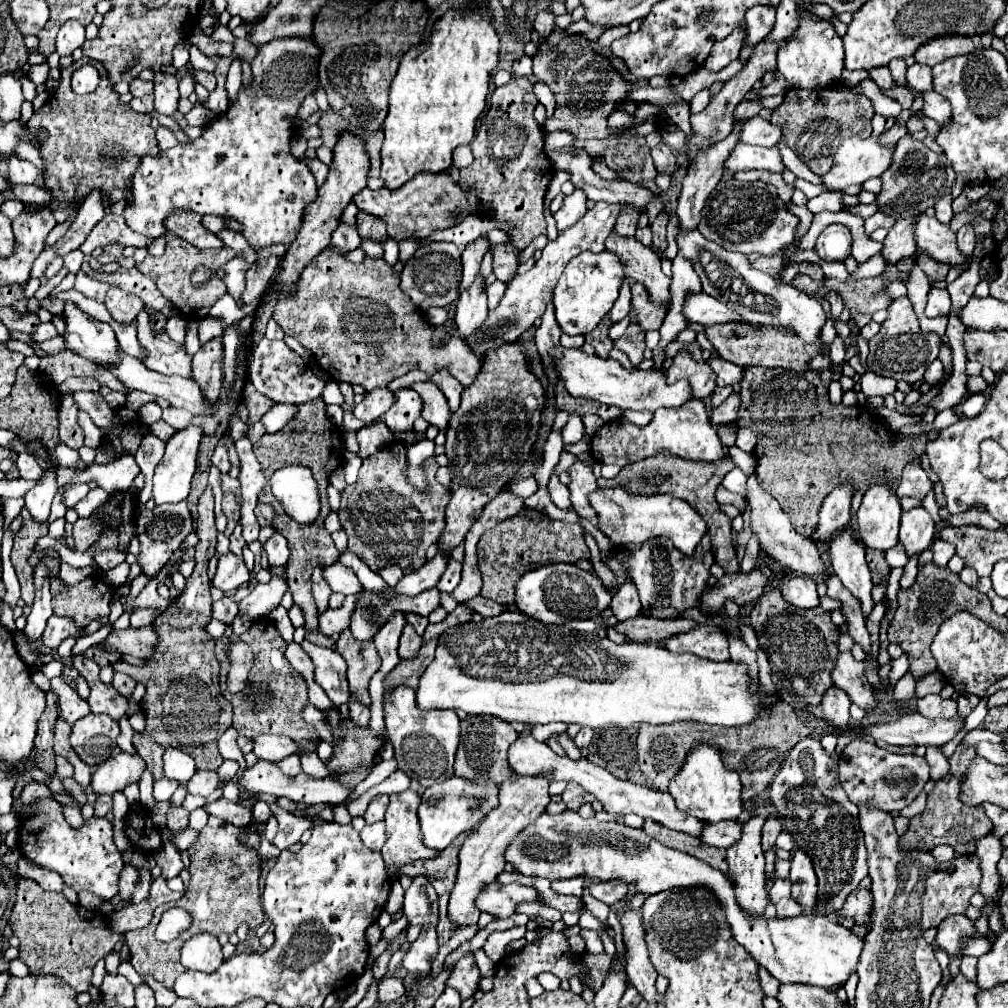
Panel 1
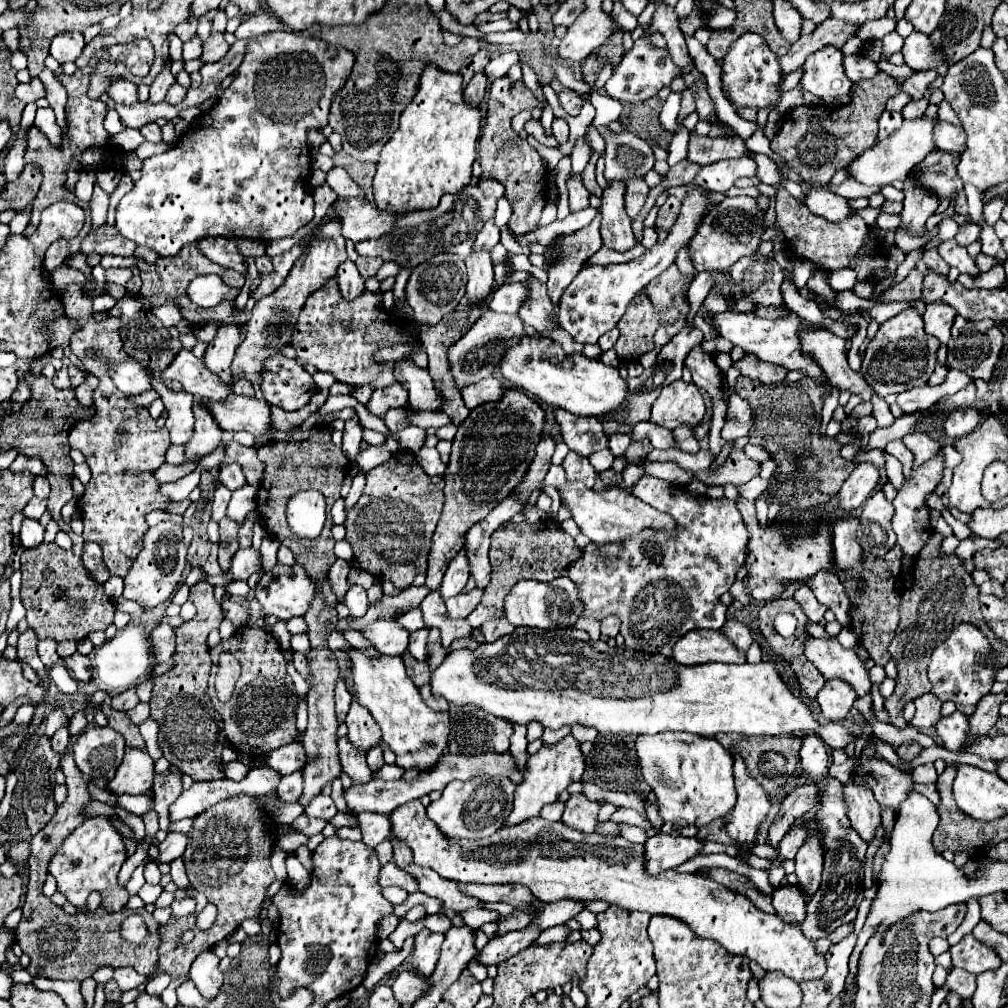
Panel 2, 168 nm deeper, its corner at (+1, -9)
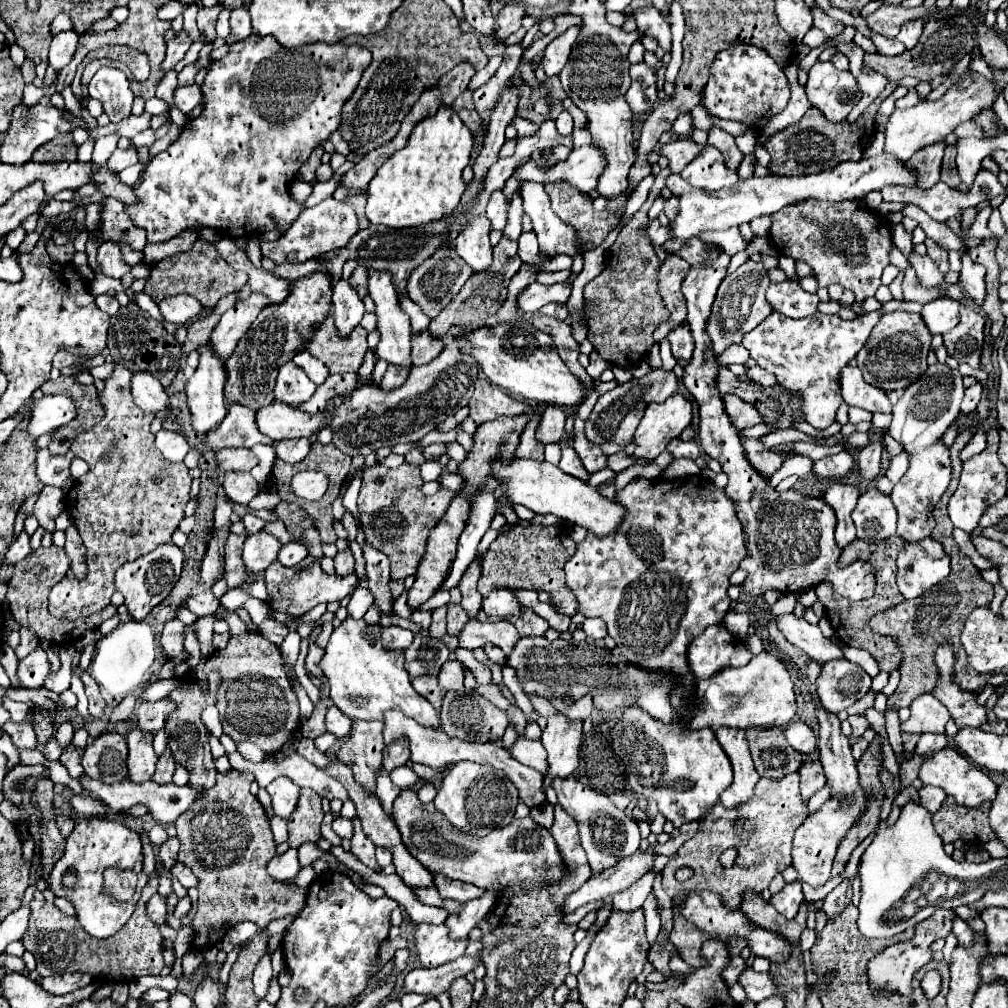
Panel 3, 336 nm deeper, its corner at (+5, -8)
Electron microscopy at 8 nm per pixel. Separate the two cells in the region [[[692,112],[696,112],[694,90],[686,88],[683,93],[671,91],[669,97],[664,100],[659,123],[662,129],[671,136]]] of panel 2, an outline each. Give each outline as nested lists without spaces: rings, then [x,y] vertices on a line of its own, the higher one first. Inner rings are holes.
[[[686,88],[686,90],[683,90],[680,100],[678,123],[682,125],[685,118],[687,118],[687,116],[689,116],[689,114],[691,114],[692,112],[696,112],[695,94],[694,94],[694,90],[691,90],[690,88]]]
[[[671,91],[669,97],[664,100],[663,108],[660,112],[659,123],[661,123],[662,129],[670,136],[680,128],[678,114],[681,96],[682,93]]]

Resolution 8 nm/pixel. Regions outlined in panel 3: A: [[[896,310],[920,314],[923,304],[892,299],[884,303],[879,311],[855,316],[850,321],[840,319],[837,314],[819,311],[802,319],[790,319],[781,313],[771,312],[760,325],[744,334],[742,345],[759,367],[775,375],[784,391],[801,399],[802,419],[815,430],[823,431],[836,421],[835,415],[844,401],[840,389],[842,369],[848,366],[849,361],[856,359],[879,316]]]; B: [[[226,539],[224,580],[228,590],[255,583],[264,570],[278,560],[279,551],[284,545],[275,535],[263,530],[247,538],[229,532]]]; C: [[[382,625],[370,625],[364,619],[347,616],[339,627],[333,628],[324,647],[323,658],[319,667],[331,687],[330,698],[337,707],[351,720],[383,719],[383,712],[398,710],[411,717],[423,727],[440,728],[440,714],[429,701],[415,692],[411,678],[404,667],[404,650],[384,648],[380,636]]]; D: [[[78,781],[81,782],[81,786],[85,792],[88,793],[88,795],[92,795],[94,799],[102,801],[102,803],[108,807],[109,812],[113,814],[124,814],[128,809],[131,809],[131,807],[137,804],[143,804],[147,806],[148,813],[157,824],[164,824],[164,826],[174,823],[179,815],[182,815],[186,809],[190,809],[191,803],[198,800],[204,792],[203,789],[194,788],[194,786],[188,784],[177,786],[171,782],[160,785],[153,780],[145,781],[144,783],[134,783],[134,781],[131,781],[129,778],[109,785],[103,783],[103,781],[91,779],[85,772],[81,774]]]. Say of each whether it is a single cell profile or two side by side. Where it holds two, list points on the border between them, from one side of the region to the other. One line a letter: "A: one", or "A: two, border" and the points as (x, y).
A: one
B: two, border (246, 538), (241, 549), (243, 564), (248, 571), (259, 575)
C: one
D: one

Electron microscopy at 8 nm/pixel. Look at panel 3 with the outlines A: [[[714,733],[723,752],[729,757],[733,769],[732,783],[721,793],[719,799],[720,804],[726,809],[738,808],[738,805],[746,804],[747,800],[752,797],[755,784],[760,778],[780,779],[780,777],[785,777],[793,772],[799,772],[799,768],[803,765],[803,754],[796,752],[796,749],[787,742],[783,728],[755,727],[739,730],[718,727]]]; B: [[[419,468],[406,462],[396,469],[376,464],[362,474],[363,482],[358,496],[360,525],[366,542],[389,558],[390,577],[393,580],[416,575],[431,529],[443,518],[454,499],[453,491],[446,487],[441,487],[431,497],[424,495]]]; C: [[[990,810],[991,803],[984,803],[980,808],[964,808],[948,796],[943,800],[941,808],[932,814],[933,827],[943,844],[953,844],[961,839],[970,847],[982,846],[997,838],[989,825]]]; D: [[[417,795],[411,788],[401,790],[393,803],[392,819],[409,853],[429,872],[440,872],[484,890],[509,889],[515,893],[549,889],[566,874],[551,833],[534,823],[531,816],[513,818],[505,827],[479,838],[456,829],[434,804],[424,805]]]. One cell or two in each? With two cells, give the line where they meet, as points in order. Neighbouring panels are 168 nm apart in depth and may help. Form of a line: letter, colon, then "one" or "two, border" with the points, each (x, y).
A: two, border (746, 730), (745, 735), (753, 766), (760, 777)
B: one
C: one
D: one

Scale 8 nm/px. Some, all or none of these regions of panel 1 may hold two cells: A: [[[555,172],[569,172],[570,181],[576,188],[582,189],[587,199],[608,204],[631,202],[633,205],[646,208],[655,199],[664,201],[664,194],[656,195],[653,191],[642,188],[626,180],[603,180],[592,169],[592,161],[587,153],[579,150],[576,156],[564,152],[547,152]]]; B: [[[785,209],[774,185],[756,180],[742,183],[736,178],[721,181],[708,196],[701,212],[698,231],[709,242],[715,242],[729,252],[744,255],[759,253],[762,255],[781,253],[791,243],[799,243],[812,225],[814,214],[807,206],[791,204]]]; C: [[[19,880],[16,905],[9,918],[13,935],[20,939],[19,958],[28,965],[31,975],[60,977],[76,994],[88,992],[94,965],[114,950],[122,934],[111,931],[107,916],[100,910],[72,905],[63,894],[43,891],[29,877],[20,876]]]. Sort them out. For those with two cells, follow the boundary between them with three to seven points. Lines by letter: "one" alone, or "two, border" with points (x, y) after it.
A: one
B: two, border (787, 210), (798, 220), (793, 234), (794, 242)
C: one

